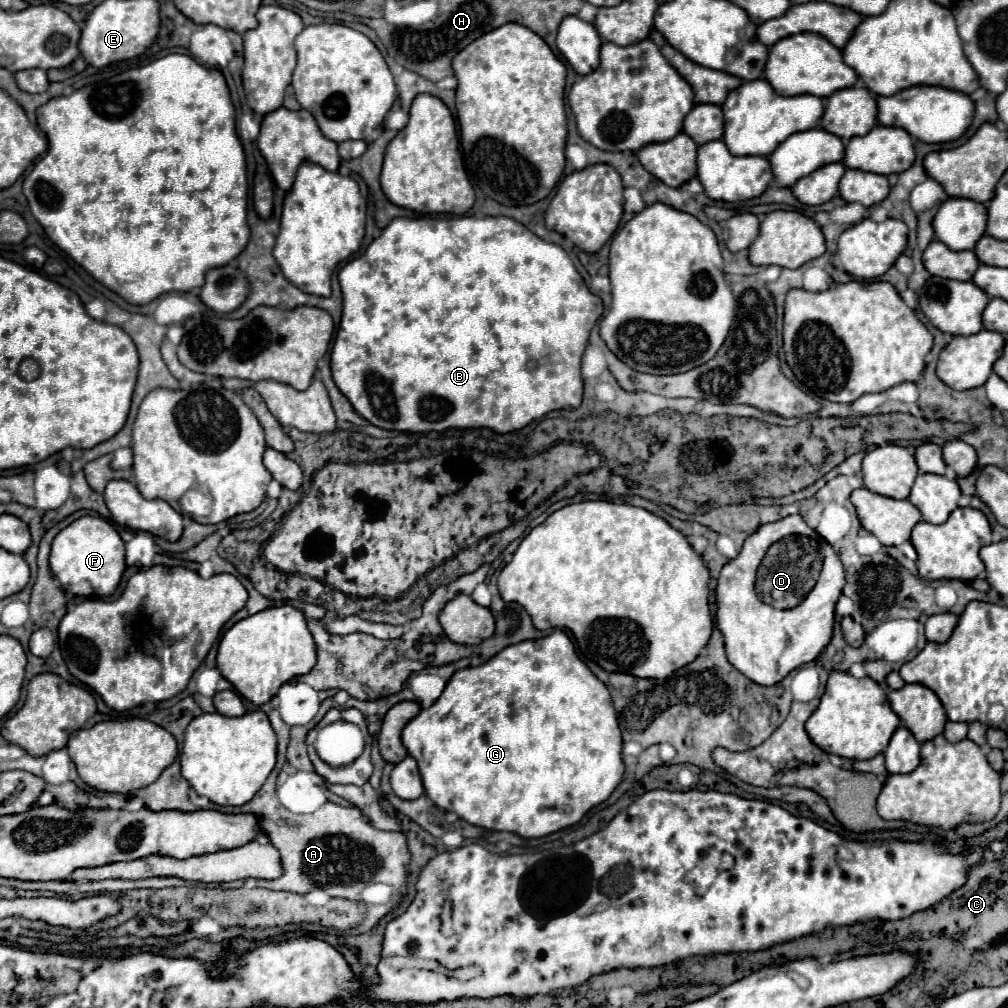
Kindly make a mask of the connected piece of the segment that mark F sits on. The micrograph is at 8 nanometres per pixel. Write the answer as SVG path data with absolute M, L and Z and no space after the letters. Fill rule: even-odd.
M82 516L60 530L52 540L50 570L60 580L62 588L74 596L112 594L120 584L124 568L124 542L114 526L100 516Z

